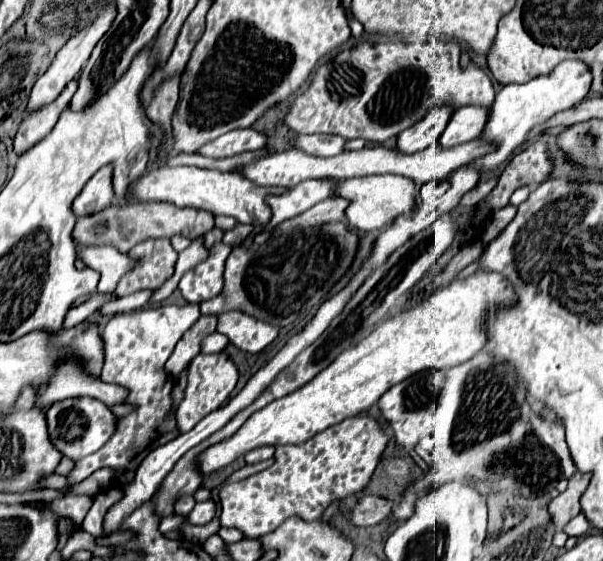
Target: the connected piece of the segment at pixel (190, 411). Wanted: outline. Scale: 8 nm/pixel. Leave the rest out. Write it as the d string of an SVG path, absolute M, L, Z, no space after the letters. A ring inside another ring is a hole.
M199 353L197 357L193 357L193 361L189 363L189 383L185 389L185 399L181 401L181 405L175 413L179 433L191 431L205 415L219 409L229 399L231 391L235 389L235 383L237 383L237 367L229 359L229 355Z

